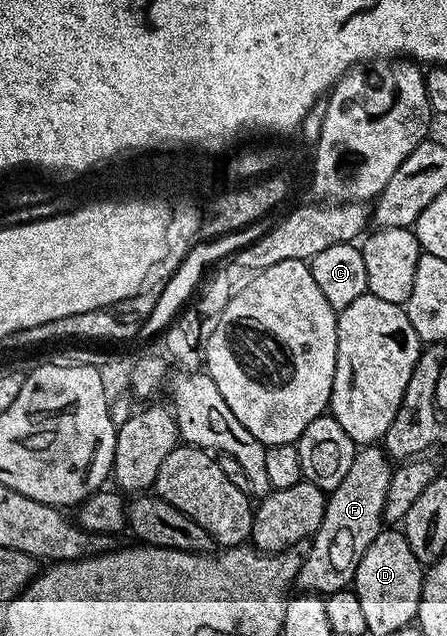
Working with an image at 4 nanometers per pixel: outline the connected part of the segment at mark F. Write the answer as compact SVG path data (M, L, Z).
M363 446L356 451L344 481L328 495L325 518L312 536L313 546L299 567L295 584L300 591L326 596L354 581L361 558L383 530L385 497L392 471L392 461L382 447Z

